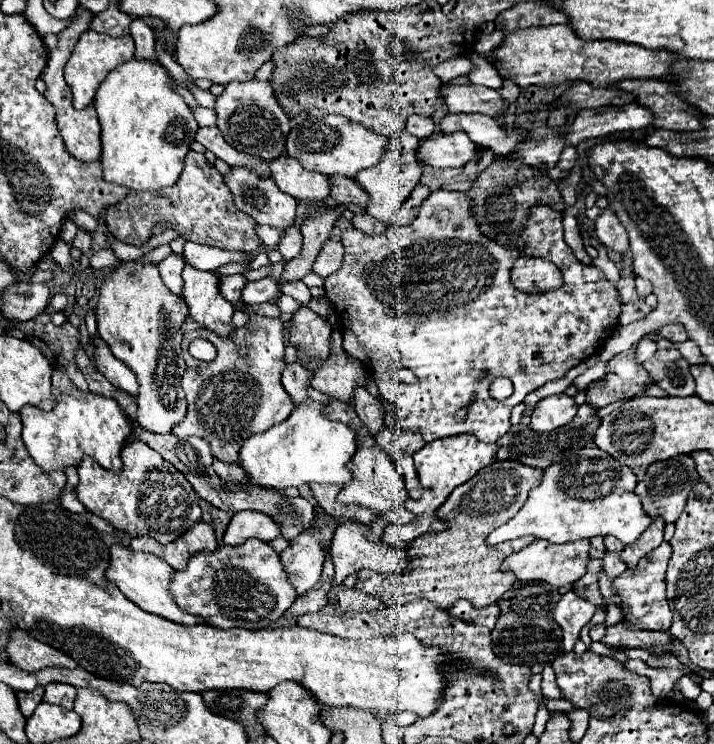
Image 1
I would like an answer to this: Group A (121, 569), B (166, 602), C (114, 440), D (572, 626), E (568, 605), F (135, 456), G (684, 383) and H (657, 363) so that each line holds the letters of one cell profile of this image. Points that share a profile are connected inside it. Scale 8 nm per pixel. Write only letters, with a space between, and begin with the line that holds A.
A B
C
D E
F
G H

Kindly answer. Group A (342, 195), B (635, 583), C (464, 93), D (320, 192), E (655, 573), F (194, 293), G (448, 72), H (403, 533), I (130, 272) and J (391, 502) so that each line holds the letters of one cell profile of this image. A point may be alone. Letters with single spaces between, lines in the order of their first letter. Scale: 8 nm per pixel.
A
B E
C
D
F
G
H
I
J

